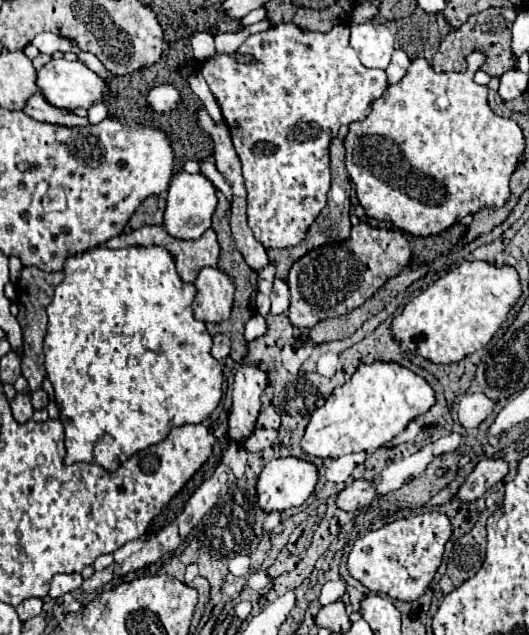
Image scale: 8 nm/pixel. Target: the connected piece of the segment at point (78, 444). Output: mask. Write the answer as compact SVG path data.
M93 247L83 255L71 255L65 261L65 279L55 287L55 295L51 305L47 306L48 324L43 341L45 351L45 367L49 373L49 381L55 389L55 403L61 411L59 419L65 427L65 465L73 463L95 463L105 471L115 471L115 459L127 461L141 449L147 449L155 443L161 443L173 427L181 427L183 423L201 423L207 419L213 409L219 405L223 395L223 365L211 355L211 335L207 333L205 323L199 323L193 317L191 303L197 295L197 289L191 283L183 283L177 275L173 257L163 247L125 247L125 249L103 249Z

